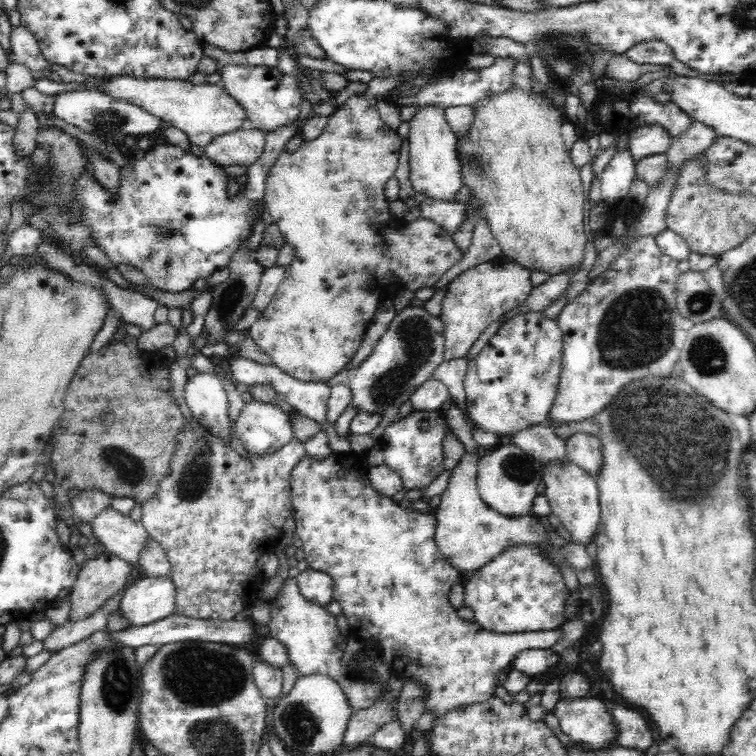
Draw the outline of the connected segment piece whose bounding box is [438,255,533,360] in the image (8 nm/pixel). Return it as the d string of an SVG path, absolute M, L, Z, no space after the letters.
M503 255L452 278L441 301L441 313L438 316L444 325L445 360L466 356L484 329L508 311L514 311L517 305L528 298L532 289L530 271Z

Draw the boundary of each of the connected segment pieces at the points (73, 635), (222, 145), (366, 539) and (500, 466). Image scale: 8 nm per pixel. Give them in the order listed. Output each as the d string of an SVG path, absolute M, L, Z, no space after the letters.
M123 590L117 592L110 600L106 601L92 616L85 617L84 620L72 622L67 620L63 625L55 628L44 640L44 649L58 653L76 642L87 639L96 630L105 630L107 616L111 612L118 611L120 600L123 598Z
M250 126L217 136L204 146L203 154L216 166L247 166L262 156L266 133Z
M333 452L322 460L316 460L310 458L305 454L291 472L291 507L294 511L294 524L296 538L299 538L303 544L303 551L308 568L328 573L331 576L333 582L333 588L336 592L333 595L333 599L337 600L341 606L341 609L350 624L350 635L358 636L358 640L378 640L380 642L380 654L382 654L382 660L390 666L392 670L391 674L398 676L400 680L408 680L408 678L415 678L424 685L427 692L426 697L426 710L434 710L436 718L440 719L447 714L448 711L458 710L459 707L468 707L472 704L482 703L484 700L488 700L494 694L494 689L499 685L498 674L502 670L506 670L509 666L512 666L512 662L520 652L528 651L531 649L552 649L555 644L562 638L563 630L561 628L554 628L551 631L532 631L532 632L519 632L516 634L496 634L495 632L486 632L486 629L482 630L478 623L472 623L462 621L458 618L458 614L450 608L450 602L448 601L448 593L450 588L454 584L460 581L459 569L452 565L446 557L439 551L435 541L435 526L437 524L434 514L422 514L422 512L416 511L414 508L410 509L408 516L400 516L401 506L396 506L396 503L392 501L392 498L384 496L375 491L368 478L368 466L364 462L362 457L355 454L340 454L337 455Z
M513 443L496 448L478 459L476 486L480 498L488 508L504 517L533 516L534 499L539 495L536 490L543 482L543 470L544 466Z

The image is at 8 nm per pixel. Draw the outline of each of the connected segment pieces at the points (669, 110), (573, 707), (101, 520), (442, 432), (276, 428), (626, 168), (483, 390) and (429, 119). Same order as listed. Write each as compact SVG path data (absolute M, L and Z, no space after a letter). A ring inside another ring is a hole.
M613 85L598 89L598 95L594 98L592 108L589 110L593 117L594 125L599 133L610 132L616 137L620 132L630 132L639 125L663 125L670 135L670 140L677 139L685 133L693 123L689 114L682 111L680 107L672 107L672 101L660 104L655 101L655 95L643 87L632 85L630 90L623 90Z
M560 696L551 712L558 719L560 730L583 750L594 751L615 744L618 729L604 702Z
M109 507L98 514L91 524L93 534L106 546L106 552L119 556L132 568L140 564L141 552L151 541L141 522L137 524L131 517L122 516Z
M441 410L432 412L412 411L408 416L394 423L385 424L376 435L377 445L384 453L383 463L398 471L406 490L424 490L442 474L443 442L447 432L445 414ZM429 422L430 430L421 432L418 424Z
M246 399L240 417L235 423L236 436L242 440L244 449L251 456L268 456L281 450L293 440L292 423L289 416L272 403L262 403L253 399Z
M631 152L616 153L600 176L601 201L606 209L629 196L628 190L635 178L635 161Z
M543 313L517 314L501 325L488 344L468 363L464 380L466 394L464 413L470 426L501 437L502 435L516 436L530 425L546 423L560 384L563 344L563 334L557 319L548 318Z
M425 105L419 107L411 118L409 130L409 180L412 192L425 194L439 201L456 201L463 187L461 164L457 156L458 137L452 133L448 121L444 119L444 107Z

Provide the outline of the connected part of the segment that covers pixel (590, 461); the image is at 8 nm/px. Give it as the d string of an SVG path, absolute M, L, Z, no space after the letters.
M574 434L566 440L567 458L596 479L602 465L601 440L588 434Z

